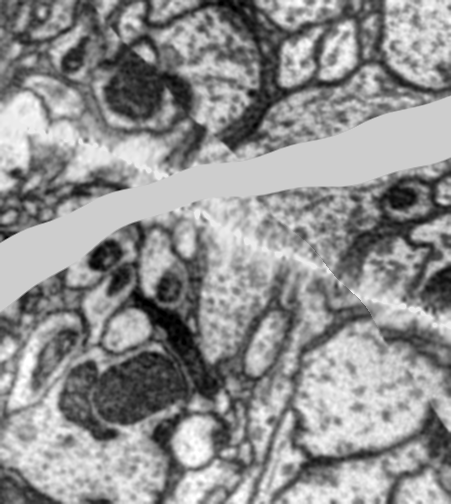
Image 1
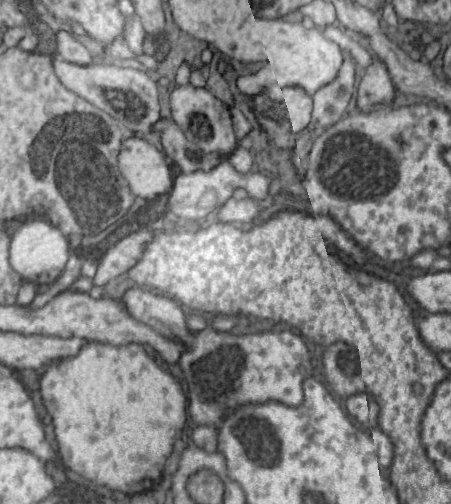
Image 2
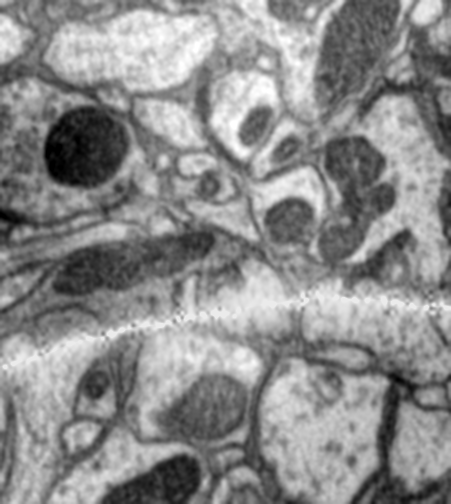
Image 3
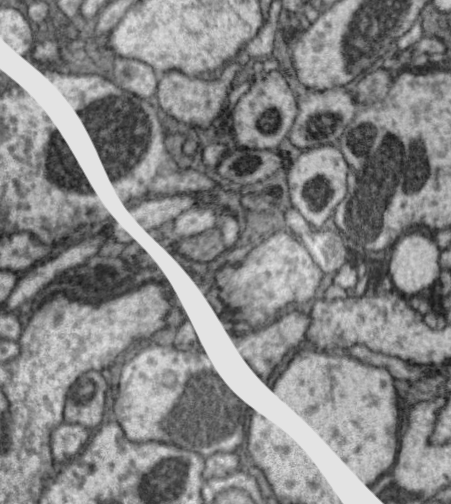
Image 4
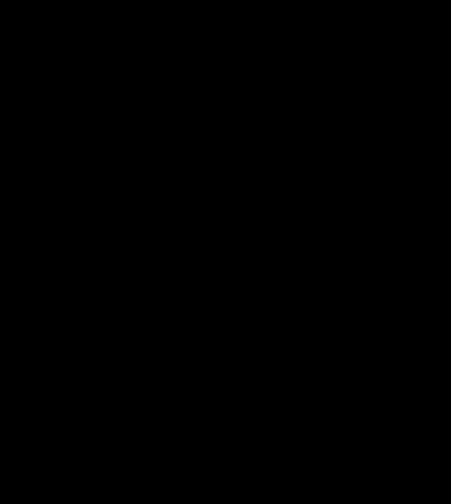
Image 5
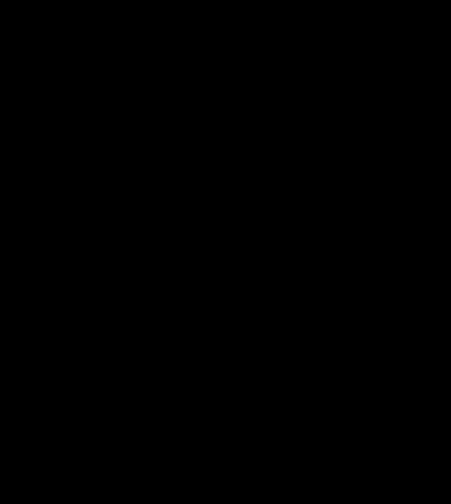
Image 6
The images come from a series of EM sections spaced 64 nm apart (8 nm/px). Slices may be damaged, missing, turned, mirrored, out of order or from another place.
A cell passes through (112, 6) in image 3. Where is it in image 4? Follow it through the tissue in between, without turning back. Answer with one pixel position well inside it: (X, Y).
(112, 15)

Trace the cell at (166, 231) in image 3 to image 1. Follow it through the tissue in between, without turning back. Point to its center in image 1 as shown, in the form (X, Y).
(185, 235)

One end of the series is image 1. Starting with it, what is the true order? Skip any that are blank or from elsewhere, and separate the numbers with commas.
1, 2, 4, 3

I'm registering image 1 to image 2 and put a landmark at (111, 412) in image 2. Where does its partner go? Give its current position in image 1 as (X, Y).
(363, 385)

